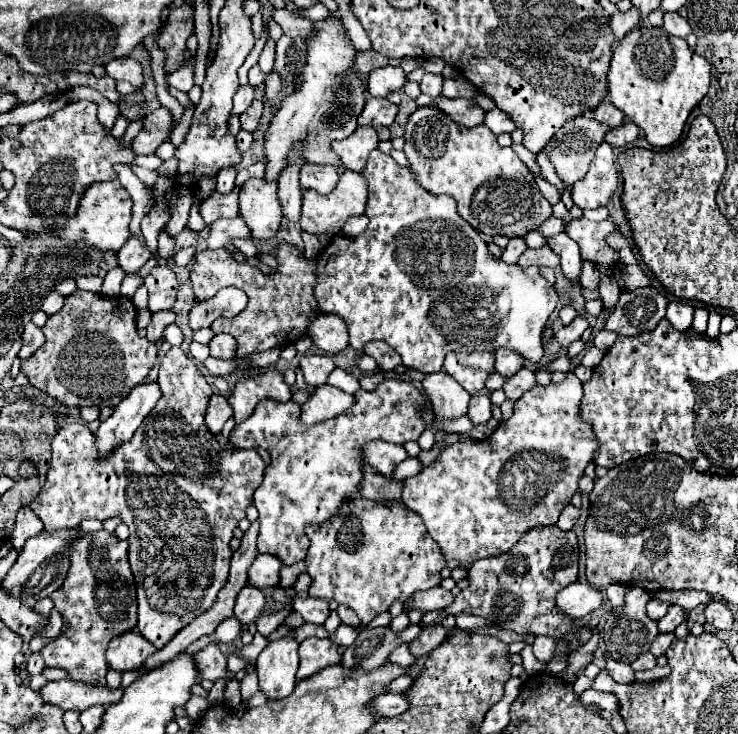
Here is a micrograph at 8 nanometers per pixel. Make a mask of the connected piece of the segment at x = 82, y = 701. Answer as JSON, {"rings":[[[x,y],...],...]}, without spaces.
{"rings":[[[58,680],[48,682],[40,690],[44,702],[50,702],[62,710],[76,710],[84,712],[88,706],[110,706],[120,700],[120,688],[110,690],[106,686],[80,686],[80,682],[72,680]]]}

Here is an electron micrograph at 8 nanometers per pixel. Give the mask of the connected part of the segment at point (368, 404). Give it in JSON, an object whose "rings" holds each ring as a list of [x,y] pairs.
{"rings":[[[386,378],[376,390],[366,392],[358,390],[354,394],[354,404],[324,422],[318,424],[304,424],[300,422],[302,406],[294,400],[288,402],[276,402],[272,398],[266,398],[258,402],[254,414],[244,420],[242,424],[236,424],[234,430],[228,436],[228,442],[234,448],[264,448],[270,454],[270,464],[264,470],[264,482],[254,492],[254,506],[260,512],[260,534],[258,534],[258,552],[260,554],[274,554],[284,564],[296,564],[306,558],[310,540],[306,536],[306,526],[320,526],[334,518],[342,506],[342,500],[356,498],[360,494],[362,484],[362,468],[366,466],[362,446],[372,440],[384,440],[384,442],[396,442],[404,444],[408,440],[418,440],[420,434],[426,430],[426,422],[422,420],[422,408],[428,406],[426,394],[422,394],[410,380],[402,378]]]}

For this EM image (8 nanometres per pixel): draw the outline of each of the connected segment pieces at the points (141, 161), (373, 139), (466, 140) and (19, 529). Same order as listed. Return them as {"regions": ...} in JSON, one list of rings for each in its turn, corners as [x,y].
{"regions":[[[[150,154],[150,156],[136,156],[132,164],[144,166],[144,168],[148,168],[148,170],[158,170],[158,168],[164,164],[164,160],[162,160],[158,154]]],[[[358,126],[354,134],[350,134],[344,140],[334,140],[332,142],[332,152],[338,154],[338,158],[344,162],[348,170],[362,172],[368,154],[378,146],[378,136],[372,126]]],[[[422,106],[414,114],[410,114],[404,130],[404,140],[406,140],[404,154],[410,162],[410,168],[416,172],[418,182],[434,194],[450,194],[458,204],[458,214],[484,238],[492,238],[496,234],[508,238],[524,236],[526,232],[538,228],[544,220],[552,216],[552,206],[540,194],[528,166],[514,154],[512,148],[502,148],[496,142],[494,132],[484,124],[476,128],[466,128],[456,124],[436,106]]],[[[22,506],[16,514],[16,526],[14,526],[14,532],[12,532],[12,546],[16,550],[22,550],[24,542],[30,538],[30,536],[36,536],[42,532],[42,522],[40,518],[30,510],[30,506]]]]}

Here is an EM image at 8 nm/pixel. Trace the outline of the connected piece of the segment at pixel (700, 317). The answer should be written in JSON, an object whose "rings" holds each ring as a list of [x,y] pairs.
{"rings":[[[696,306],[692,328],[694,328],[696,332],[704,334],[704,332],[706,332],[706,324],[708,324],[708,308],[704,308],[704,306]]]}

